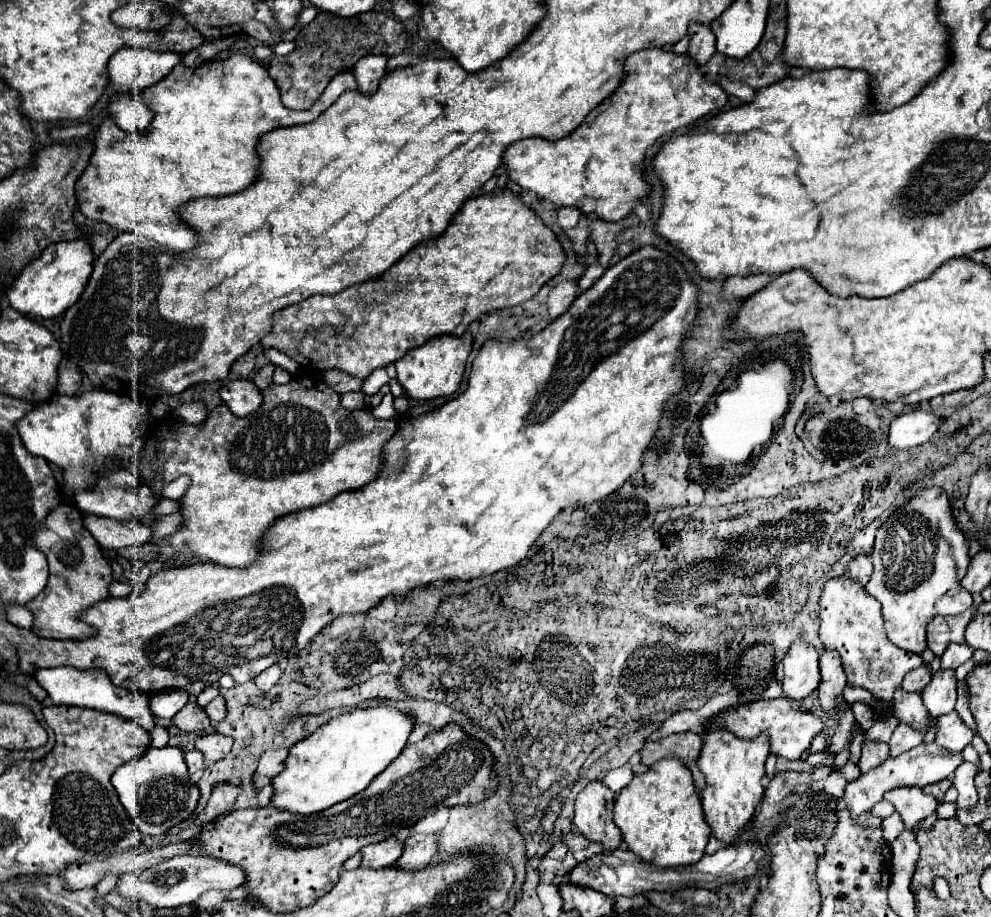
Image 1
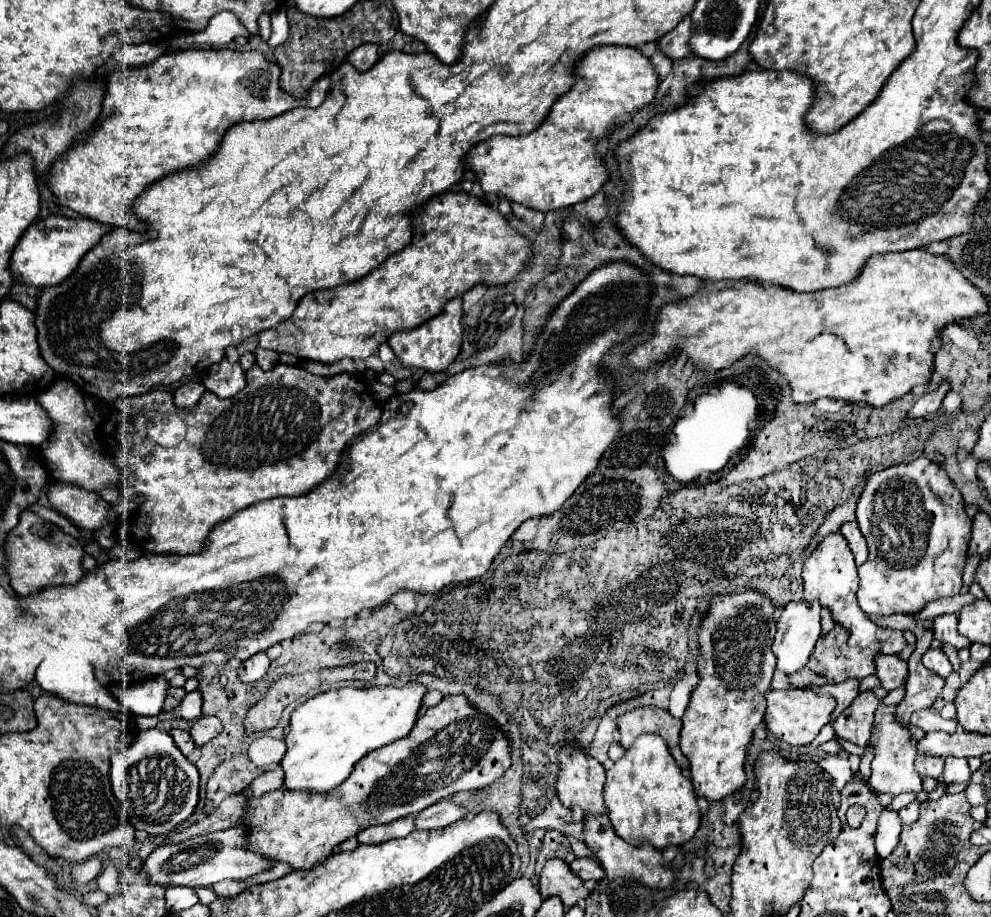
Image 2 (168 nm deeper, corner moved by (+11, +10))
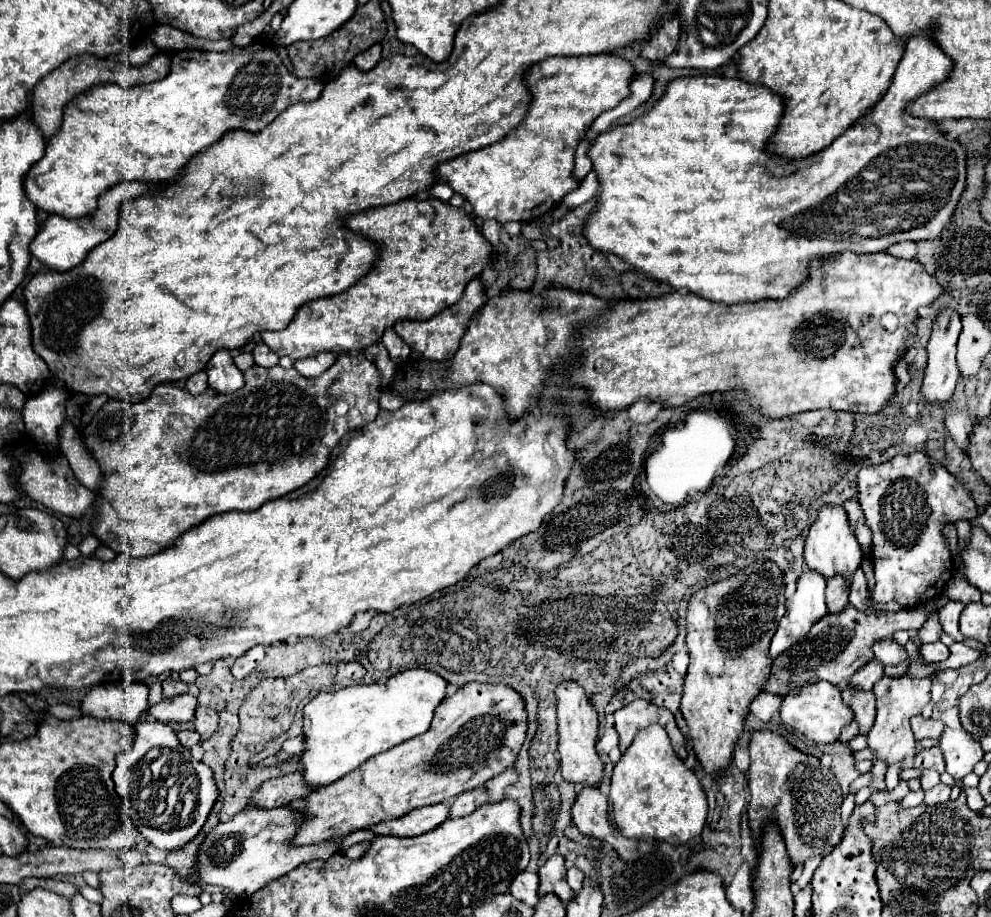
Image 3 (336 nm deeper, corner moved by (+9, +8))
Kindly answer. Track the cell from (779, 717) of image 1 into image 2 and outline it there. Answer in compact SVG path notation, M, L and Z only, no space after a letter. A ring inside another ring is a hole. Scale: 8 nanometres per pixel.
M787 688L787 690L769 690L767 696L767 712L765 712L765 724L767 730L773 732L783 742L789 742L793 746L811 744L819 730L833 720L835 710L835 698L827 694L817 694L813 688Z

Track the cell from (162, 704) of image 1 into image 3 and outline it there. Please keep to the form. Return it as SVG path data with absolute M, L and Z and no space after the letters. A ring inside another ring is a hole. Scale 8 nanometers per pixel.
M106 682L91 688L81 700L81 712L101 720L135 724L149 710L149 688L142 682Z

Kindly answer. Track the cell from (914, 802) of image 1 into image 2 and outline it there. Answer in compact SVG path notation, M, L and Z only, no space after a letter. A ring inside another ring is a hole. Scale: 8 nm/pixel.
M882 686L873 689L879 699L879 708L875 712L875 724L873 724L873 732L871 732L871 740L869 746L875 748L875 758L871 762L871 778L869 778L869 788L873 788L875 792L887 792L887 794L901 794L901 792L921 792L921 778L913 768L913 762L917 758L917 742L909 732L909 726L897 722L895 718L895 704L893 706L885 706L883 698L887 696L887 690Z

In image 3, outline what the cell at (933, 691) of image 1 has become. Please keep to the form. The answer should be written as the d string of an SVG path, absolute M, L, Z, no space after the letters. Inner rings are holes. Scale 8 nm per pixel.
M943 642L923 644L919 650L921 650L921 656L925 658L925 662L941 662L949 656L949 648Z

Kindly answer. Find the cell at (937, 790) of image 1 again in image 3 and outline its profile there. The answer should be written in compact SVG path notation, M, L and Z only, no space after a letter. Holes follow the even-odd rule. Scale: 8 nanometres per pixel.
M939 746L935 748L929 748L929 750L921 750L917 756L915 756L915 768L919 770L937 770L939 774L945 772L945 762L943 762L943 754L939 750Z

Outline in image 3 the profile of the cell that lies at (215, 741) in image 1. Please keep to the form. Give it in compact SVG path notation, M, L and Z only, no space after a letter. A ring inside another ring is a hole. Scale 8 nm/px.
M199 706L195 712L195 730L201 734L201 740L211 738L219 728L219 716L207 706Z

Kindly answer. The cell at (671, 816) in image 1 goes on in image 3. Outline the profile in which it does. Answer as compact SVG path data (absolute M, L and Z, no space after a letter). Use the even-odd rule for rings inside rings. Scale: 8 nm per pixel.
M659 724L641 730L615 764L609 800L615 826L623 836L637 840L663 840L679 846L699 836L707 818L707 796L697 776L675 756Z

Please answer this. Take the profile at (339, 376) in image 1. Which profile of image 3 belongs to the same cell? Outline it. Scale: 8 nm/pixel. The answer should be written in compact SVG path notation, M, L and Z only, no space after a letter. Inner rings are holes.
M321 352L313 358L305 358L305 360L297 360L295 362L295 370L303 376L319 376L325 370L329 370L329 366L333 366L337 360L337 354L333 352Z

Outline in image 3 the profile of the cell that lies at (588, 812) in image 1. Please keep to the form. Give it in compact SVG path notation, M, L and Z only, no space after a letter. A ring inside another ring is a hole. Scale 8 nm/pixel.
M563 682L555 690L557 694L557 714L559 714L559 778L569 784L579 786L599 786L603 780L603 762L595 752L597 740L597 712L585 696L583 688L575 682Z

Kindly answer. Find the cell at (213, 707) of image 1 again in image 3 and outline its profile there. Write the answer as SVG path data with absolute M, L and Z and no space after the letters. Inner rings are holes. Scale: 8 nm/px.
M181 694L169 700L161 700L159 704L149 708L149 716L159 722L189 722L195 718L195 710L197 710L199 702L193 694Z

